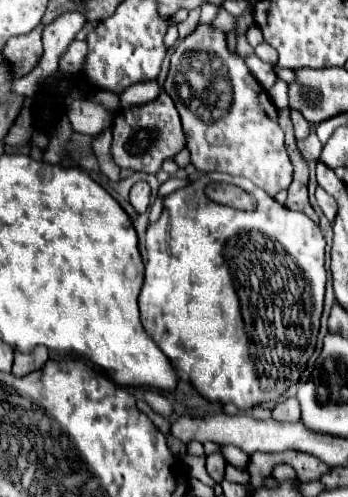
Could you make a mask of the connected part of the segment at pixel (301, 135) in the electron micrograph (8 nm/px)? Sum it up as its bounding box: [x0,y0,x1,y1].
[291,113,309,141]

